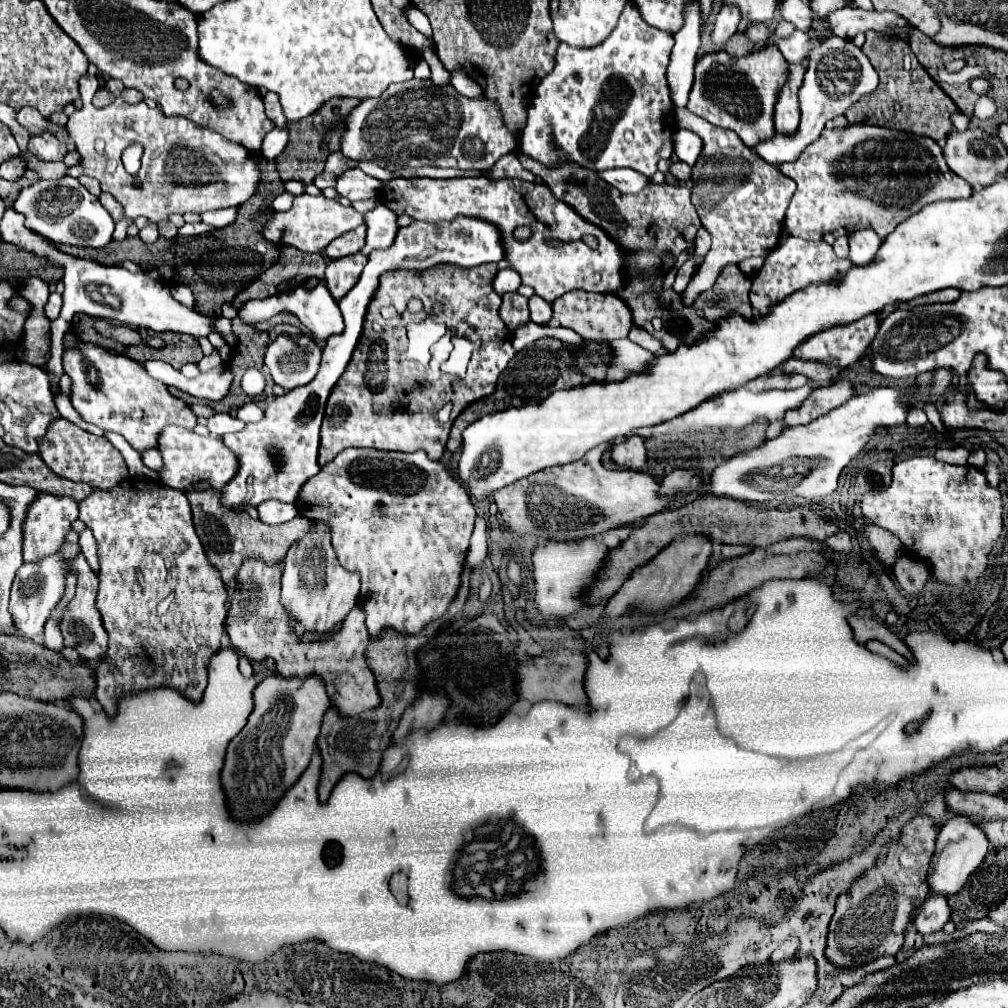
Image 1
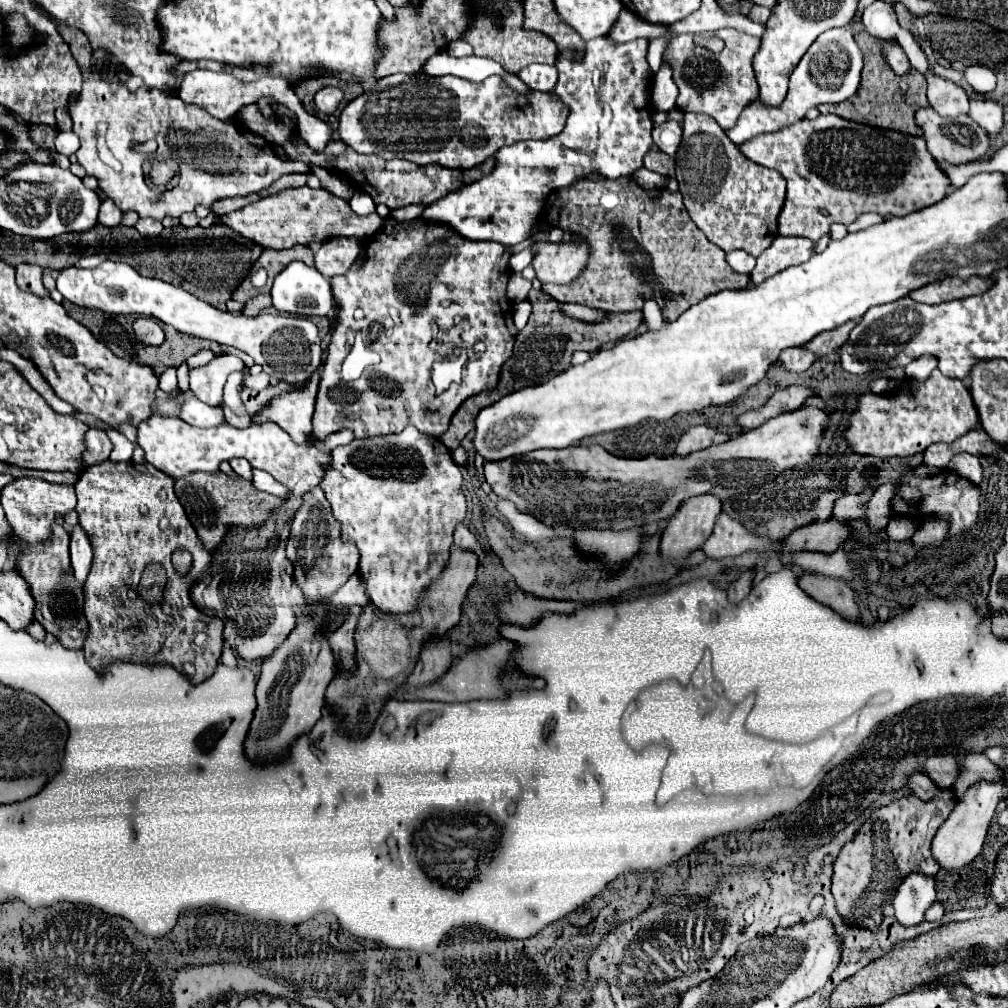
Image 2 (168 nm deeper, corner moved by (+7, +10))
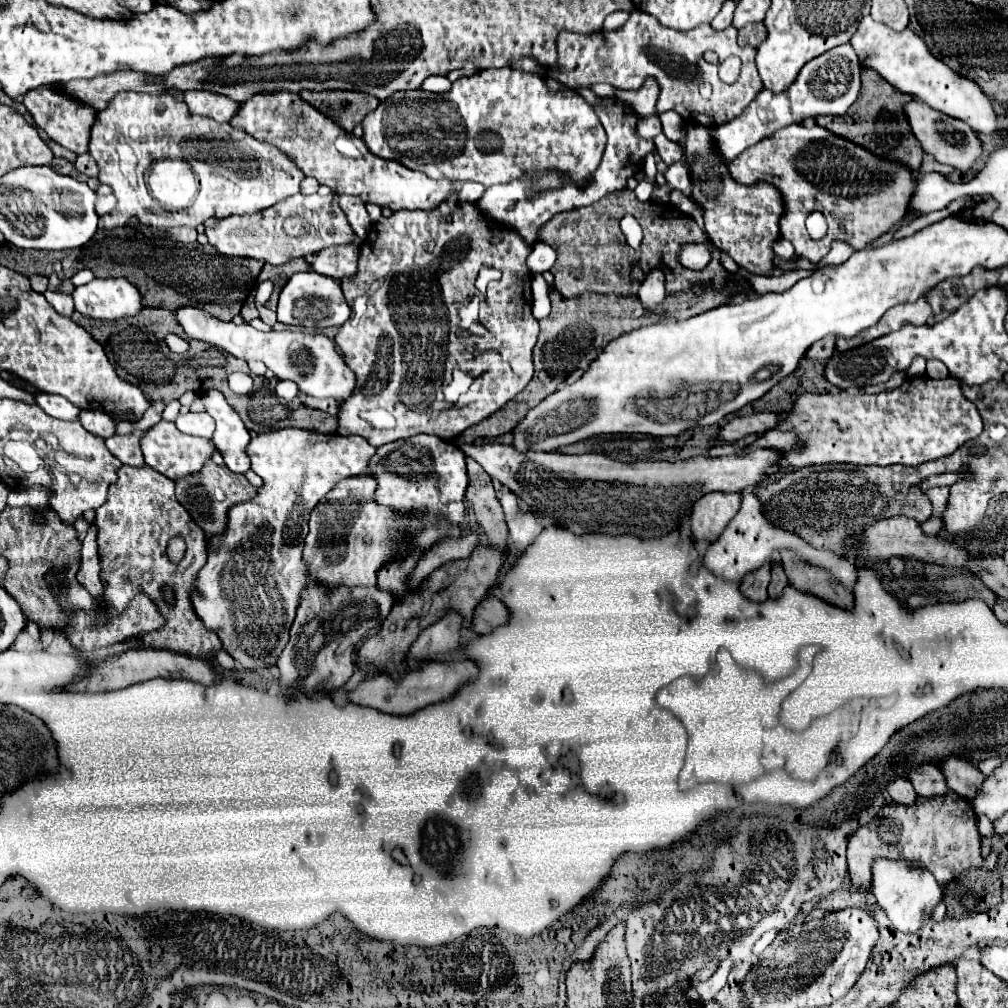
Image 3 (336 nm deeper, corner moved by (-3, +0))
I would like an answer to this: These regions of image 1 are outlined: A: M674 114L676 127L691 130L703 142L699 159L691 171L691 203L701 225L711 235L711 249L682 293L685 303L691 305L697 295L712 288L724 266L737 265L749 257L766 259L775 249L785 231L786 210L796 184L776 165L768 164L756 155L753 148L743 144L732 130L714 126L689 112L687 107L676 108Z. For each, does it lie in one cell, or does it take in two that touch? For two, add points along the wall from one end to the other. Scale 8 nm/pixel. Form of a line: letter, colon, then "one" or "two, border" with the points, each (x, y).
A: one

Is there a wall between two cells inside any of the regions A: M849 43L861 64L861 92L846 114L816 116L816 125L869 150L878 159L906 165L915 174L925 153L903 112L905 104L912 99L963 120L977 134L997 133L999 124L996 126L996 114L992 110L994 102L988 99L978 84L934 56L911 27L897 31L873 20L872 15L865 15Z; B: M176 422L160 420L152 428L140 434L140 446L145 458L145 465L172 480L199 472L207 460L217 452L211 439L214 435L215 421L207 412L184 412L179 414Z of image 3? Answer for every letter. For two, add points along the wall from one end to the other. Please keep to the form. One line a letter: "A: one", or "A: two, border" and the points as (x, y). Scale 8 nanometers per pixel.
A: two, border (861, 67), (873, 69), (896, 89), (908, 93), (913, 98)
B: two, border (175, 422), (175, 427), (179, 431), (210, 440)

